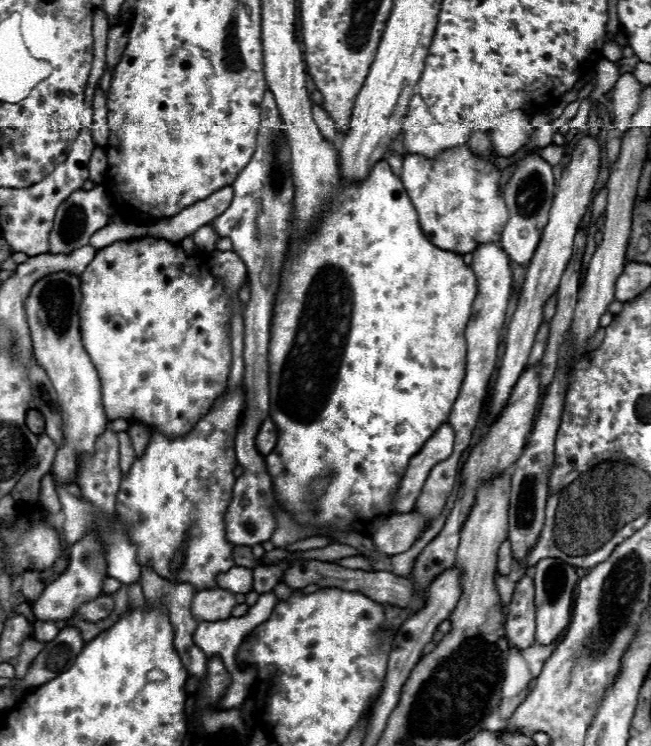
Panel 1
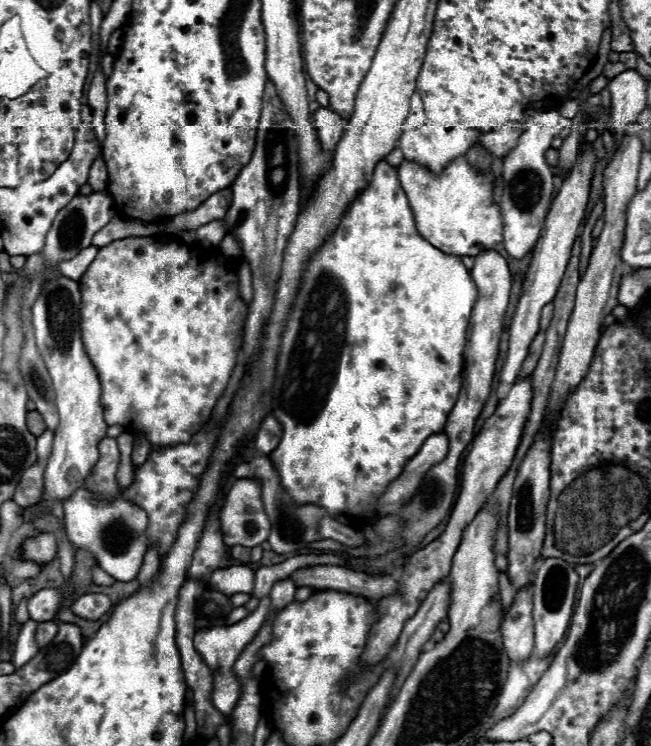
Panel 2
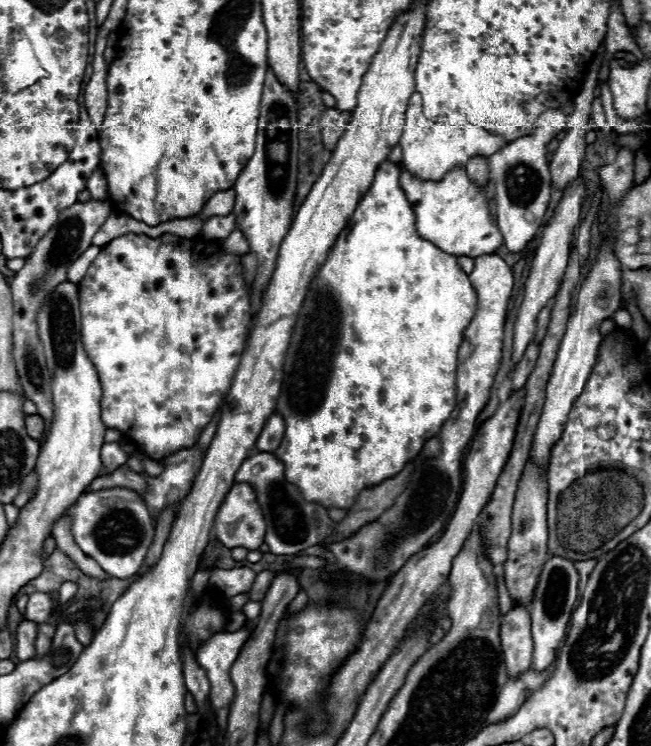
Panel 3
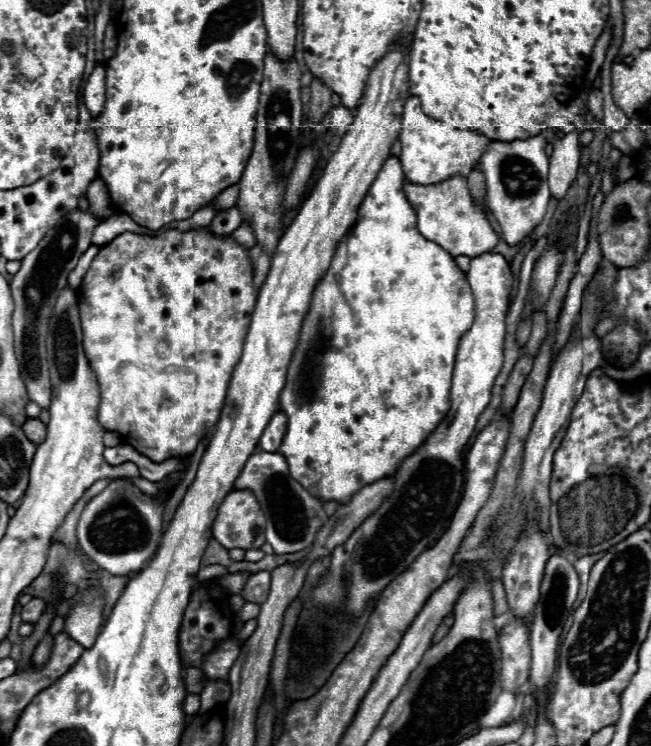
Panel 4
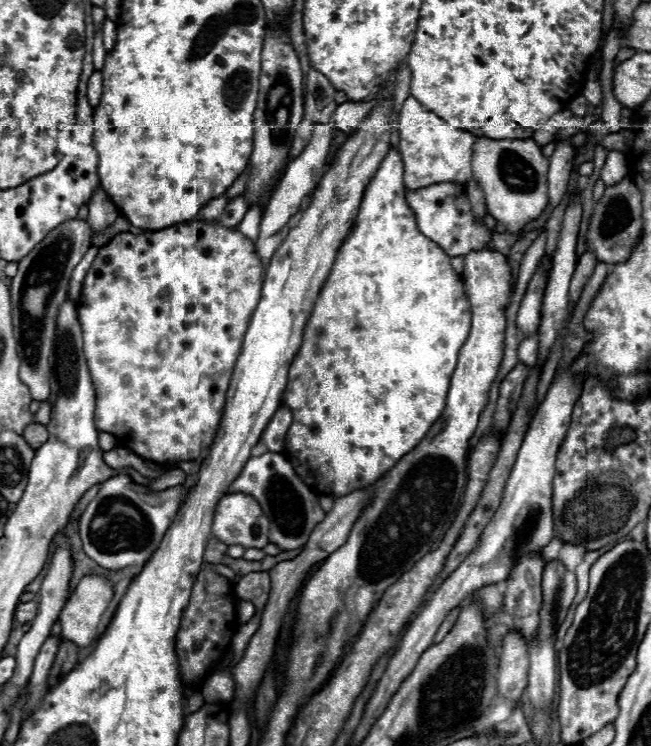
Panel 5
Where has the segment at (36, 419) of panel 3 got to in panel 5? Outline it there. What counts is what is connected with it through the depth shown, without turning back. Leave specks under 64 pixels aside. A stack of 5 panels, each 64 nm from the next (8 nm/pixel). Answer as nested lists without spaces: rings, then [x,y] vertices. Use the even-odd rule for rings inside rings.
[[[34,422],[34,424],[26,426],[26,430],[24,430],[24,434],[22,434],[22,436],[26,438],[26,442],[28,442],[28,446],[30,446],[30,448],[38,450],[38,448],[46,442],[46,438],[48,438],[48,430],[46,430],[46,426],[42,426],[42,424]]]

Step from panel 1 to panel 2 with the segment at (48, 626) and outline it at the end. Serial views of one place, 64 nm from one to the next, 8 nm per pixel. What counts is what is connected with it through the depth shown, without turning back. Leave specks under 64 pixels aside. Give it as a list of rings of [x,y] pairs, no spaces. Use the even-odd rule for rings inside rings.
[[[40,622],[36,628],[36,644],[40,648],[46,648],[54,640],[56,632],[58,632],[58,626],[54,622]]]

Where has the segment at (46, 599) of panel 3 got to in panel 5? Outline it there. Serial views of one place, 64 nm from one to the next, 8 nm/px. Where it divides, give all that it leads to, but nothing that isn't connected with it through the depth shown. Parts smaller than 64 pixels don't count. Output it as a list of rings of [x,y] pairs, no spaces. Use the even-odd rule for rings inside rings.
[[[32,600],[32,602],[22,602],[22,604],[16,608],[16,612],[14,612],[14,622],[26,624],[26,622],[34,620],[36,612],[38,612],[38,602],[36,602],[36,600]]]

